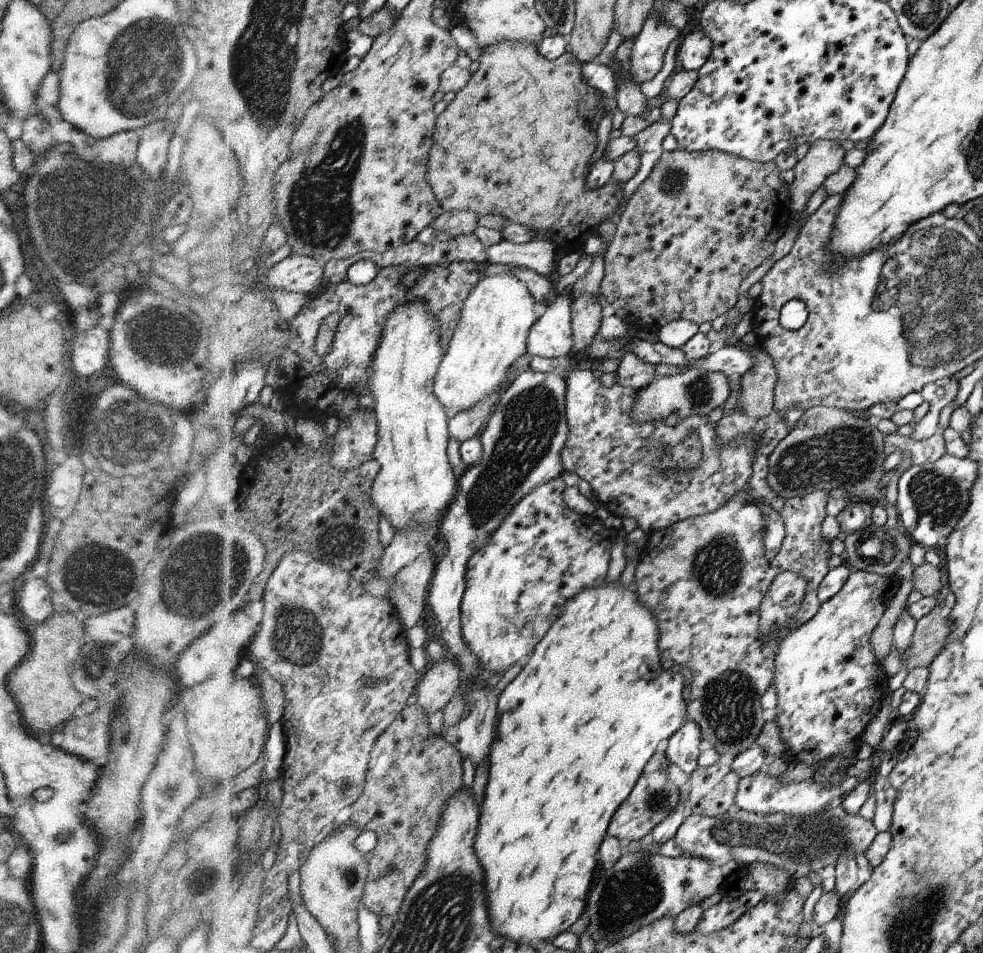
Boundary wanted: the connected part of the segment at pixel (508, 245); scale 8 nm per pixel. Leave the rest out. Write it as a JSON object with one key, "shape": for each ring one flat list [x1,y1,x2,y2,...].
{"shape":[[533,240,527,243,500,241,486,249,486,258,490,263,517,264,534,270,544,278,552,278,557,271,555,245,550,240]]}

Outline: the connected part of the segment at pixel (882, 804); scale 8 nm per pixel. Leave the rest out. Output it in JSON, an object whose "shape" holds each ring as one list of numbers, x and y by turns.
{"shape":[[876,775,871,794,876,798,876,809,872,821,876,825,878,832,888,831,891,826,896,798,896,790,890,784,889,776]]}

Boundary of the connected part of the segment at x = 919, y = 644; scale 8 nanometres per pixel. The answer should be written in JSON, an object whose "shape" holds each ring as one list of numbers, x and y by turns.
{"shape":[[938,609,917,621,912,644,904,654,908,672,913,668,928,667,937,658,938,652,942,651,948,634,952,632,949,617,941,616]]}

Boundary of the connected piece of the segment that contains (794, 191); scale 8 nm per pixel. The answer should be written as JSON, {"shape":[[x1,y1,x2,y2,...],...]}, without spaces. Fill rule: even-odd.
{"shape":[[819,140,814,142,804,158,796,163,790,196,793,197,797,214,804,212,810,196,822,186,824,180,844,165,844,154,846,151,837,141]]}

